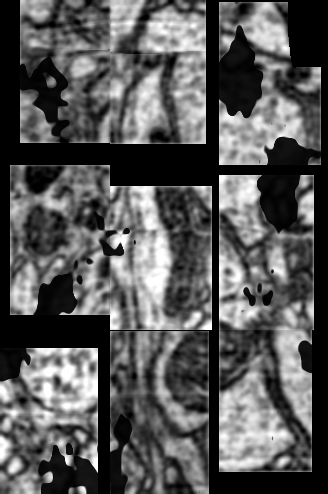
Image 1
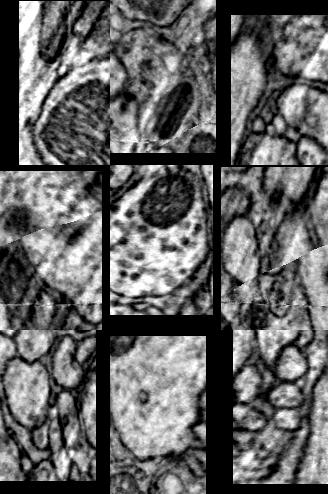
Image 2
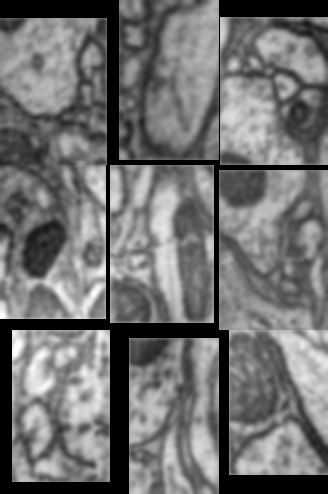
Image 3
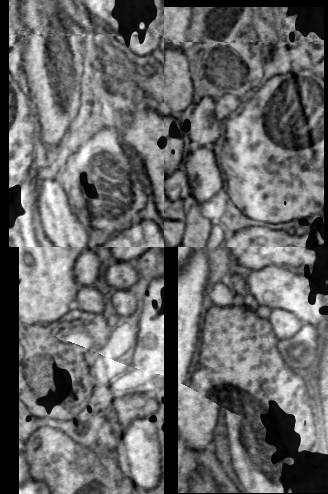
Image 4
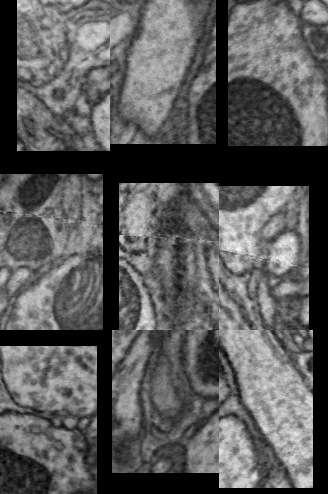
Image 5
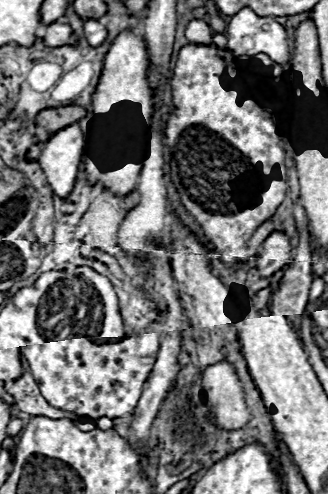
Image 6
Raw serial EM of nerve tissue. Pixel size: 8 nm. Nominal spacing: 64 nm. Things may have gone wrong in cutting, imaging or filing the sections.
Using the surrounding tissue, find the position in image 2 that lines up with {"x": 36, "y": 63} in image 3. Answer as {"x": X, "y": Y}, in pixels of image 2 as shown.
{"x": 141, "y": 393}

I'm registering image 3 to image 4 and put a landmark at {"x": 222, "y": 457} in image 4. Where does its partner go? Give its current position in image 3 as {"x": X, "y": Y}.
{"x": 185, "y": 181}

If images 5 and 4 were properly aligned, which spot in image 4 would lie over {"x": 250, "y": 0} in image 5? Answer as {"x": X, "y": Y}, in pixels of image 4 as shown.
{"x": 221, "y": 304}

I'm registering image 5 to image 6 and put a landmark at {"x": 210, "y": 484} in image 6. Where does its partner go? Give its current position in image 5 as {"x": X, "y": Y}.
{"x": 197, "y": 446}

